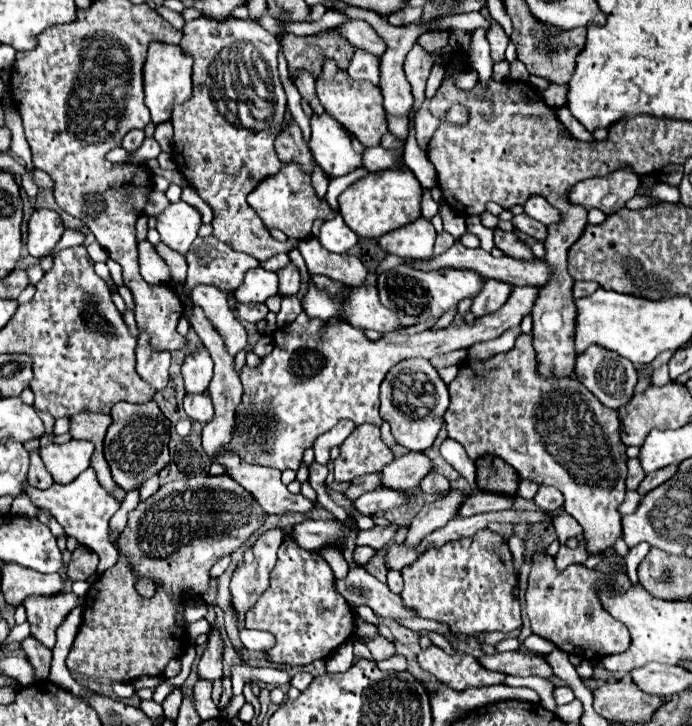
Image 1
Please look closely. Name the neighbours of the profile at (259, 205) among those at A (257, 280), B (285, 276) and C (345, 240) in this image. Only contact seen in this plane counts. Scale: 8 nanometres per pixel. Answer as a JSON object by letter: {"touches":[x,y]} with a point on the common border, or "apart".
{"A":"apart","B":"apart","C":{"touches":[332,218]}}

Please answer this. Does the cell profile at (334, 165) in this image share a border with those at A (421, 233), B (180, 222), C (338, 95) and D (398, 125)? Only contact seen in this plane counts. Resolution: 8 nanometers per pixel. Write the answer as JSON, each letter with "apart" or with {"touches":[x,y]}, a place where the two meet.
{"A":"apart","B":"apart","C":{"touches":[345,129]},"D":"apart"}

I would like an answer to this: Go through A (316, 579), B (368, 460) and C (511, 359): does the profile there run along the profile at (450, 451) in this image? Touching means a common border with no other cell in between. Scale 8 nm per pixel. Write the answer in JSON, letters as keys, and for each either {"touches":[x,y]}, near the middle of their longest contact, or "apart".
{"A":"apart","B":"apart","C":{"touches":[462,447]}}

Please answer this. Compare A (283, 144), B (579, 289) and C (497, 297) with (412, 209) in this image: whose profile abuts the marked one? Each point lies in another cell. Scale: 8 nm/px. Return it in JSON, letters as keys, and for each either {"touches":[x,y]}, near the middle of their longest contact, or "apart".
{"A":"apart","B":"apart","C":"apart"}

